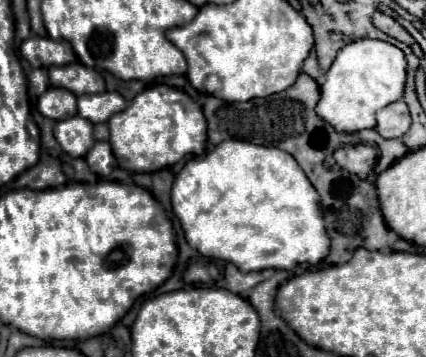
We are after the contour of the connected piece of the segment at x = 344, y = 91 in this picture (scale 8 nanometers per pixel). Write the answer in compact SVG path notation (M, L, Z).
M356 40L354 44L348 44L338 52L334 64L326 72L324 84L320 86L320 102L316 106L316 112L326 124L330 124L336 132L360 132L364 128L376 128L376 112L384 108L386 104L392 104L394 100L400 100L404 94L406 84L406 58L400 48L396 48L390 42L382 40Z

